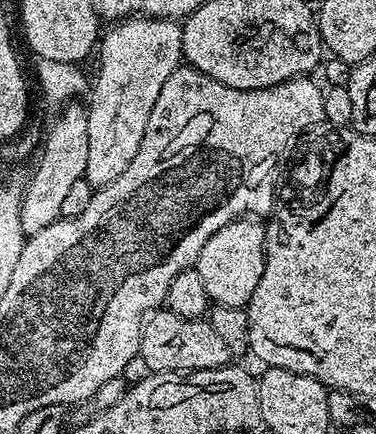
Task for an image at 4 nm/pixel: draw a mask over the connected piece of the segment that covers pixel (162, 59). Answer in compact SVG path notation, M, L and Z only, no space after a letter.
M130 16L120 19L109 31L104 31L99 42L101 63L97 75L91 78L87 101L87 168L85 179L94 188L104 188L127 169L127 164L139 152L143 128L151 117L151 108L159 100L167 76L182 65L182 23L172 18Z

